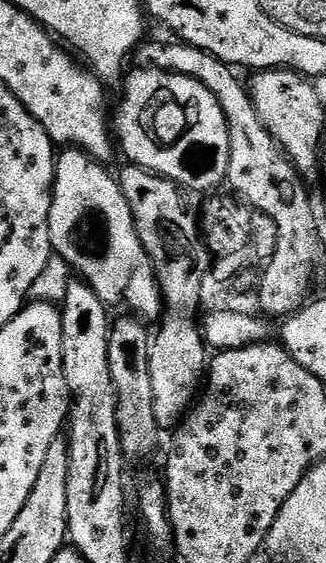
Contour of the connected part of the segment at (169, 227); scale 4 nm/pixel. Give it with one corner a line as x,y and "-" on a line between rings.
129,165
126,168
121,192
129,202
133,227
137,230
141,248
150,259
164,299
163,318
159,323
161,328
157,335
155,331
149,345
155,421
161,429
173,429
194,406
199,388
207,375
207,344
202,324
197,319
197,310
201,307
205,270
208,272
211,267
211,254
197,236
198,220
189,216
189,211
181,200
182,188
161,175
146,171
144,167

